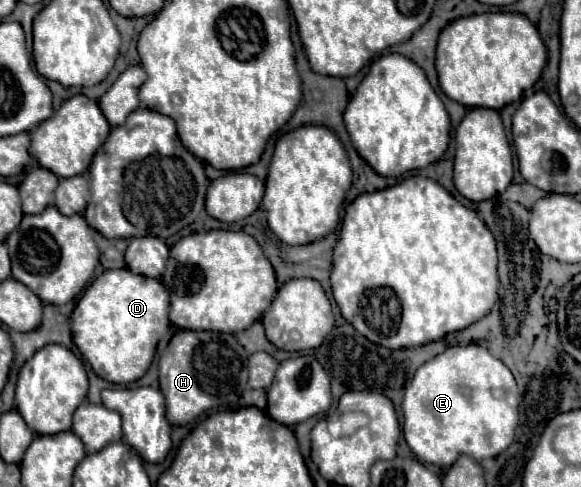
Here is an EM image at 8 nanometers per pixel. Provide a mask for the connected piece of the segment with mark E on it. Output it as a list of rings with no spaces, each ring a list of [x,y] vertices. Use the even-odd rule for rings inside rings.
[[[480,345],[450,347],[416,371],[412,383],[406,387],[402,411],[404,439],[418,461],[438,467],[450,467],[458,459],[458,455],[470,455],[472,459],[480,461],[500,455],[514,441],[514,433],[518,427],[518,389],[510,369],[488,349]]]

